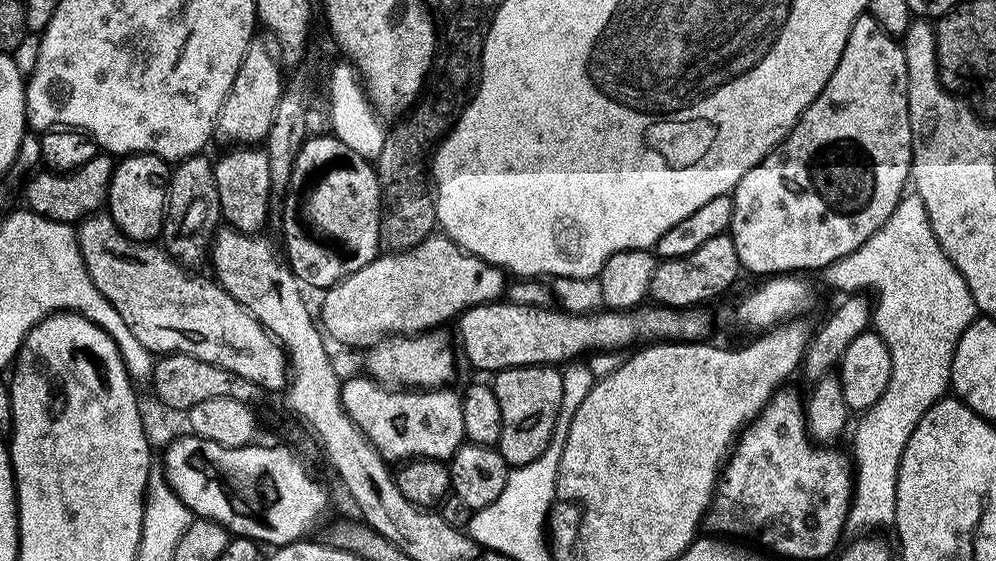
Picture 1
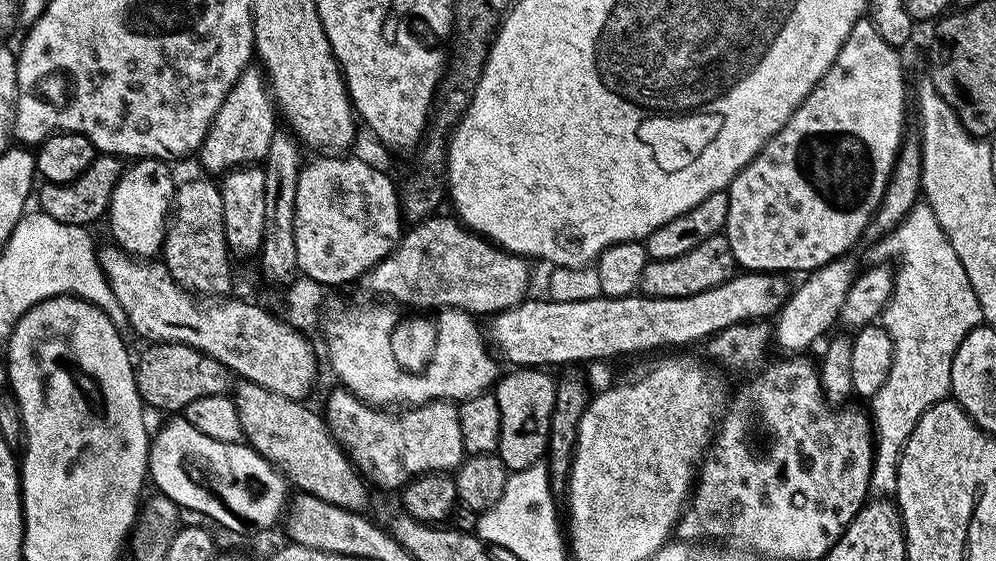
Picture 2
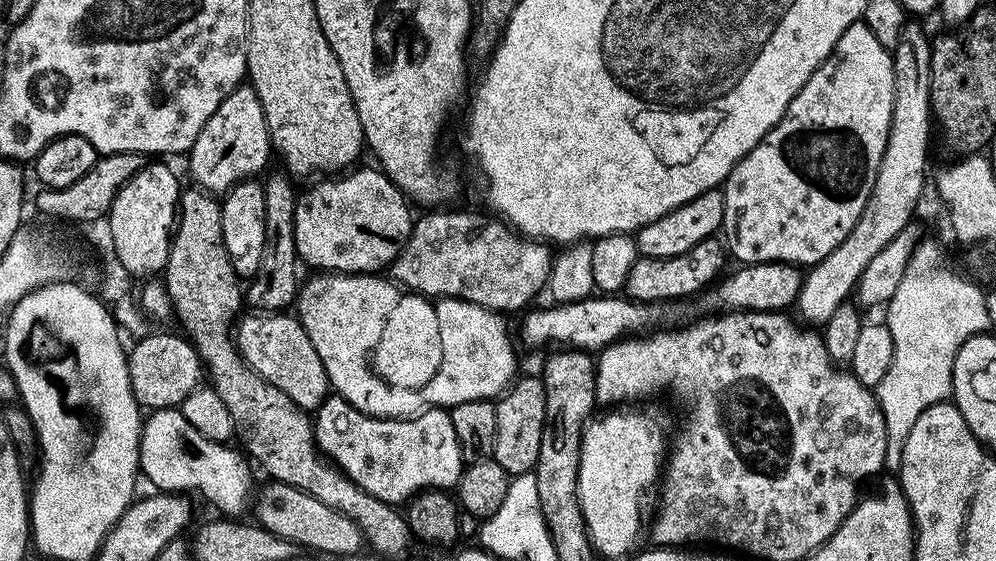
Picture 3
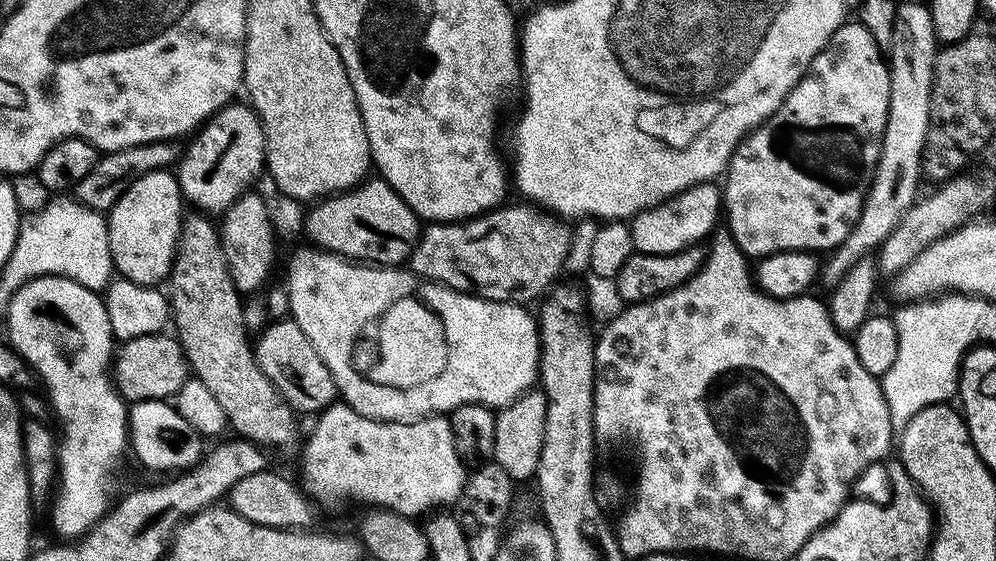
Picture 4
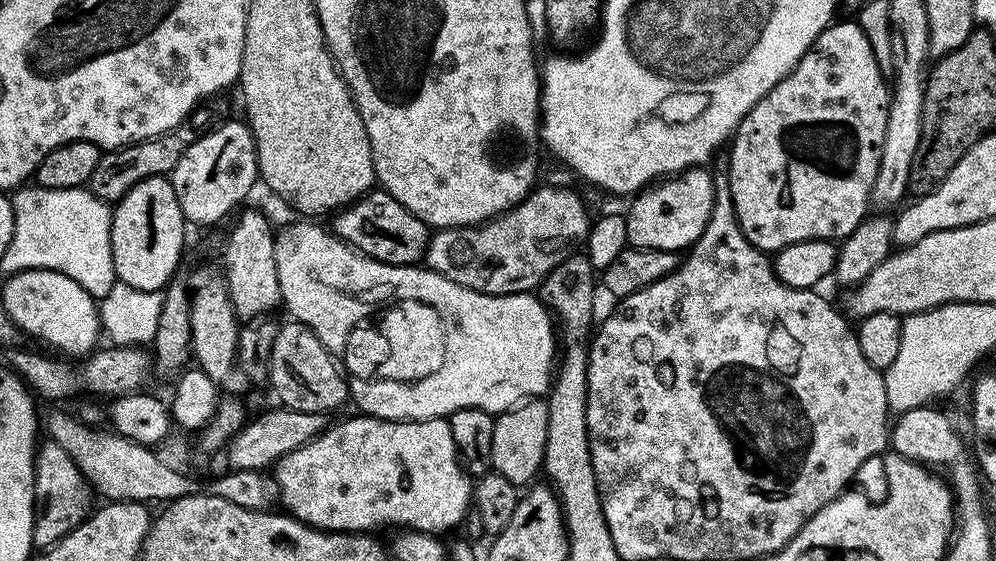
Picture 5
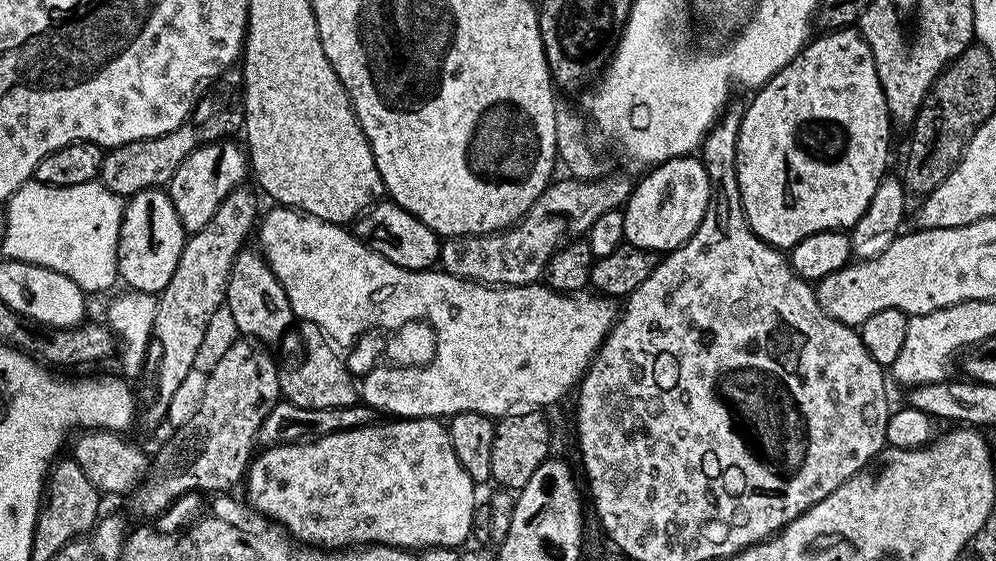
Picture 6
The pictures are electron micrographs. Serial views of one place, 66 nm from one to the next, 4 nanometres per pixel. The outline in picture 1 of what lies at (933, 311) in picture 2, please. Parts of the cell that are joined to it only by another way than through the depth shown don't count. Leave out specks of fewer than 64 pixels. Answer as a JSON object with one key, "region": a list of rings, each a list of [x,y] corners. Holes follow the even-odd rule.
{"region":[[[915,194],[901,196],[894,214],[890,214],[887,222],[871,238],[862,242],[858,250],[846,254],[830,267],[823,269],[822,276],[832,284],[840,284],[841,293],[844,294],[864,294],[869,291],[867,288],[880,292],[874,296],[872,324],[876,335],[884,339],[890,350],[892,377],[882,401],[882,408],[888,414],[878,414],[879,412],[870,410],[863,413],[854,432],[853,496],[845,527],[849,533],[864,534],[867,533],[864,532],[866,530],[886,525],[889,527],[895,521],[898,466],[901,464],[902,452],[922,414],[926,414],[931,404],[935,404],[938,398],[949,391],[952,356],[962,334],[978,318],[978,309],[962,274],[958,274],[942,246],[938,246],[938,238],[934,238],[934,230],[926,214],[926,202],[922,202],[922,198]]]}

